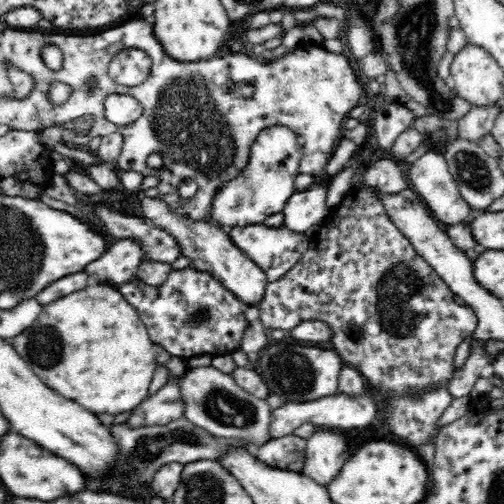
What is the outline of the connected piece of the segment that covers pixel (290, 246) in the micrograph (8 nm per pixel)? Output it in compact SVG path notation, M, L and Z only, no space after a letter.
M264 223L246 227L231 227L228 229L229 238L236 248L266 274L269 282L282 279L286 272L290 272L299 262L304 252L309 250L309 234L293 232L286 226L268 227Z

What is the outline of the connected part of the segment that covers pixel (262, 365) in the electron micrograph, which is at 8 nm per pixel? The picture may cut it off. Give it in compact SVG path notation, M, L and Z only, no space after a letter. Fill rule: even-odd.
M272 342L260 352L258 360L251 366L268 385L269 394L279 396L284 403L301 403L338 394L342 361L334 350L316 348L312 344Z

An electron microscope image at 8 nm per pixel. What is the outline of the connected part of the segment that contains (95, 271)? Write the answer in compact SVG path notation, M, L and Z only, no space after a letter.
M132 239L114 240L103 256L91 262L83 272L94 282L122 285L137 278L143 260L140 243Z

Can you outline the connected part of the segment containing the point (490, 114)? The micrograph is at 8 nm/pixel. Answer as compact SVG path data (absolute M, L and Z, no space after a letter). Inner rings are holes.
M498 105L473 106L466 116L457 120L458 136L477 143L485 134L491 132L500 111L501 107Z

